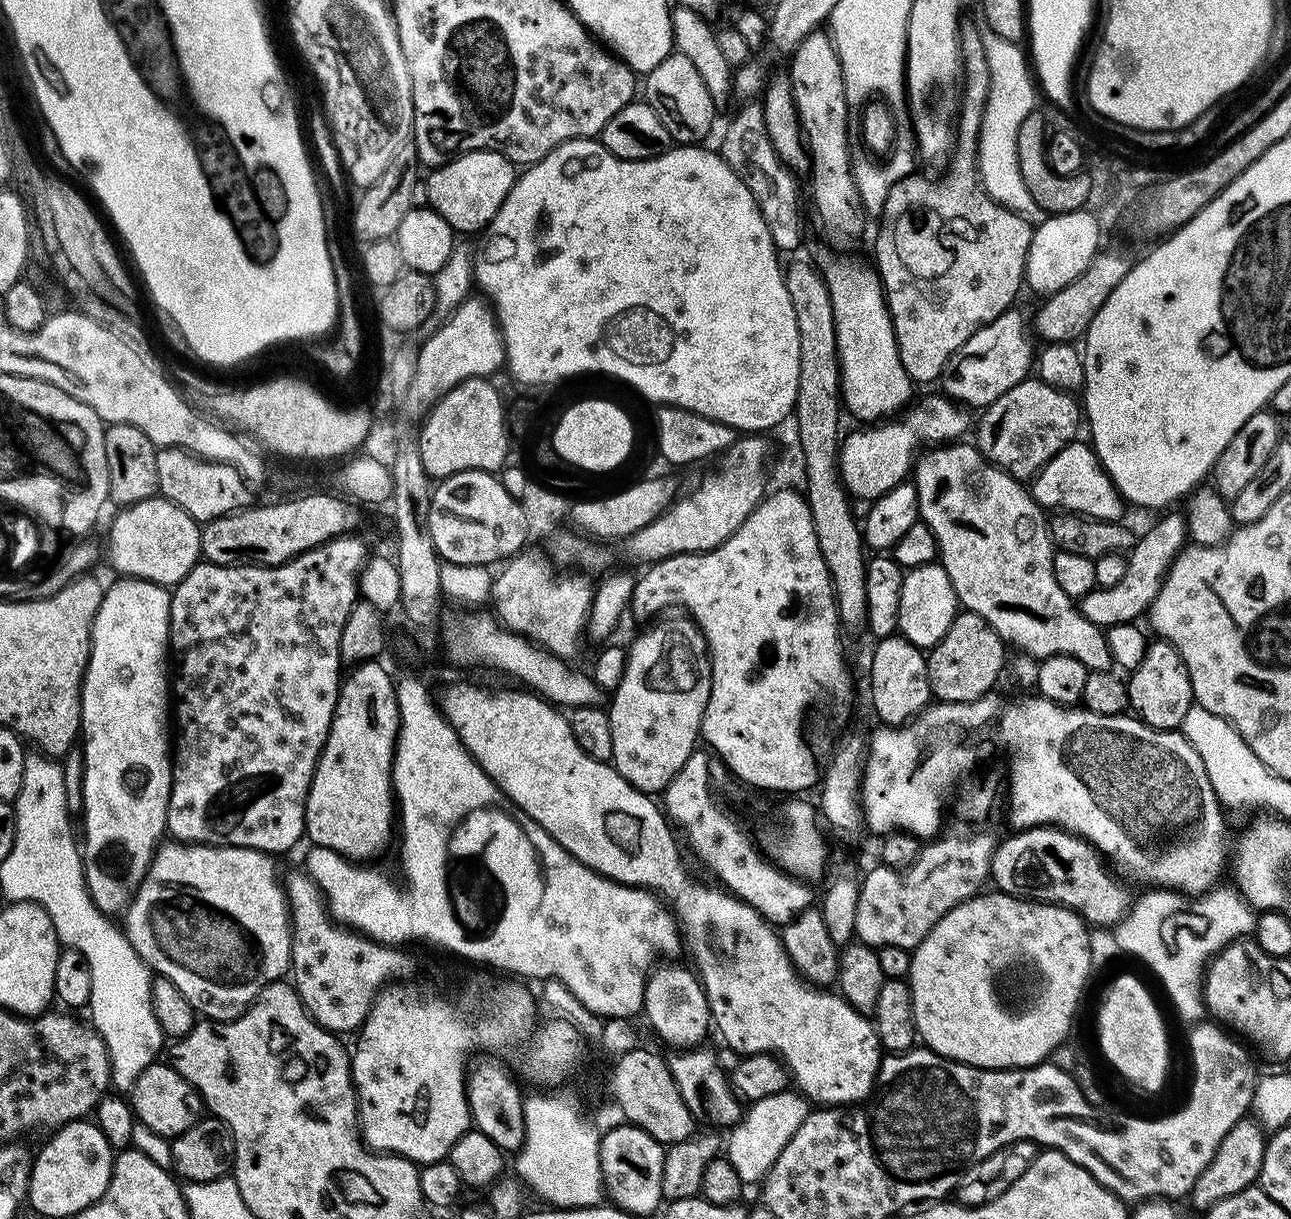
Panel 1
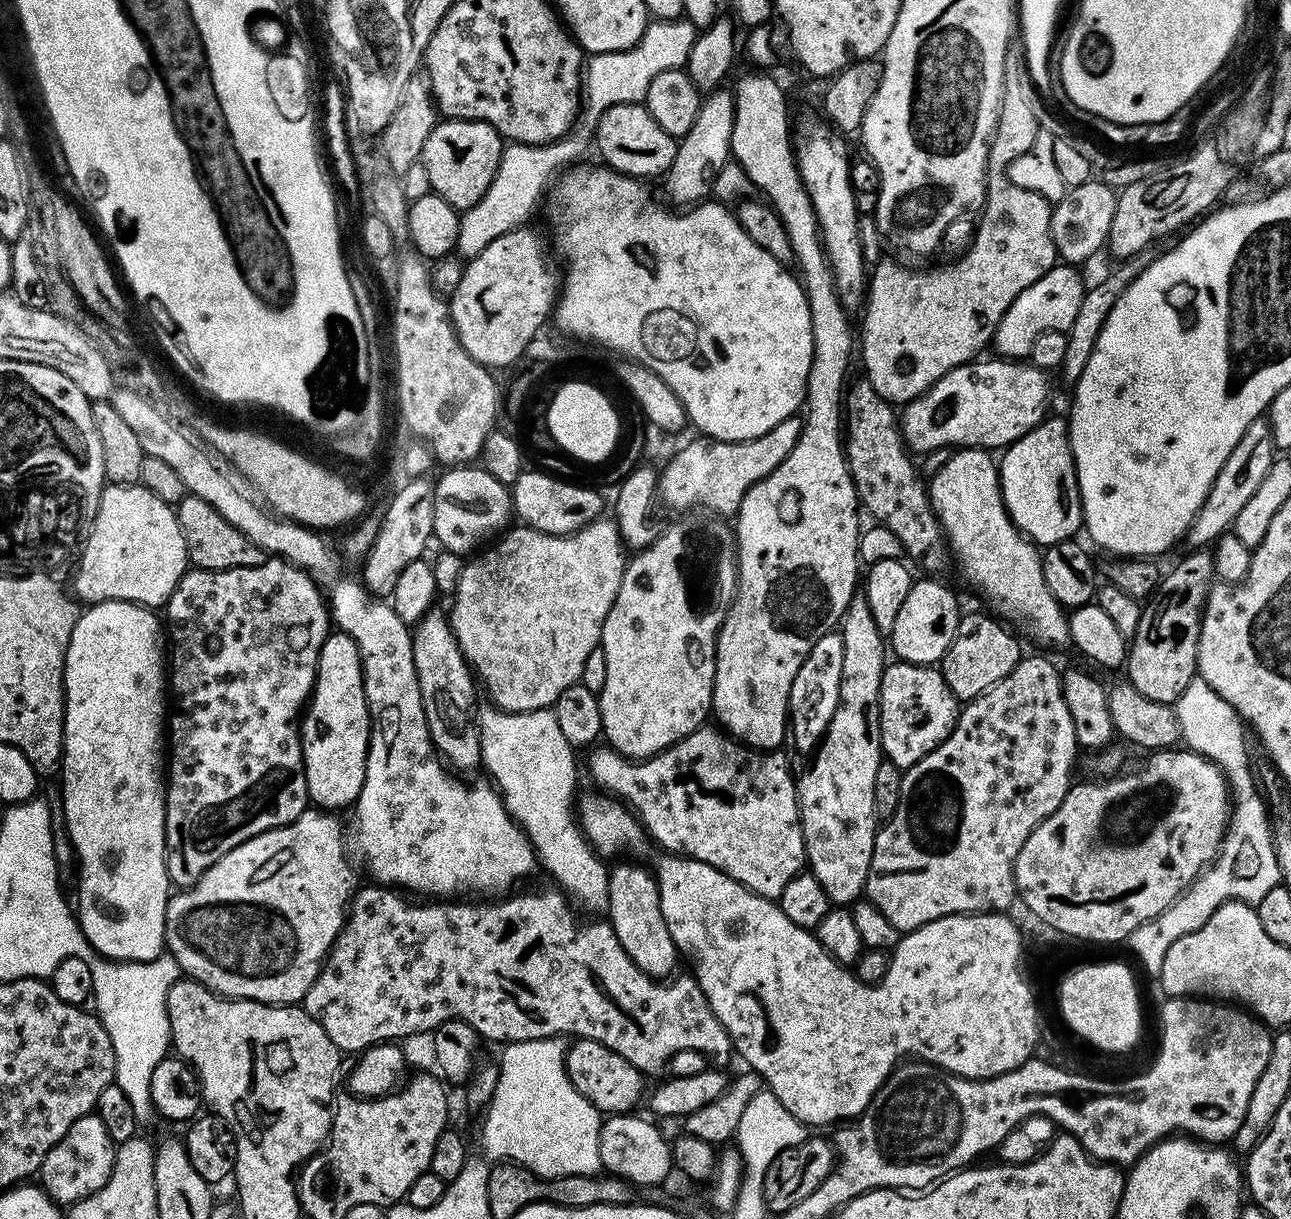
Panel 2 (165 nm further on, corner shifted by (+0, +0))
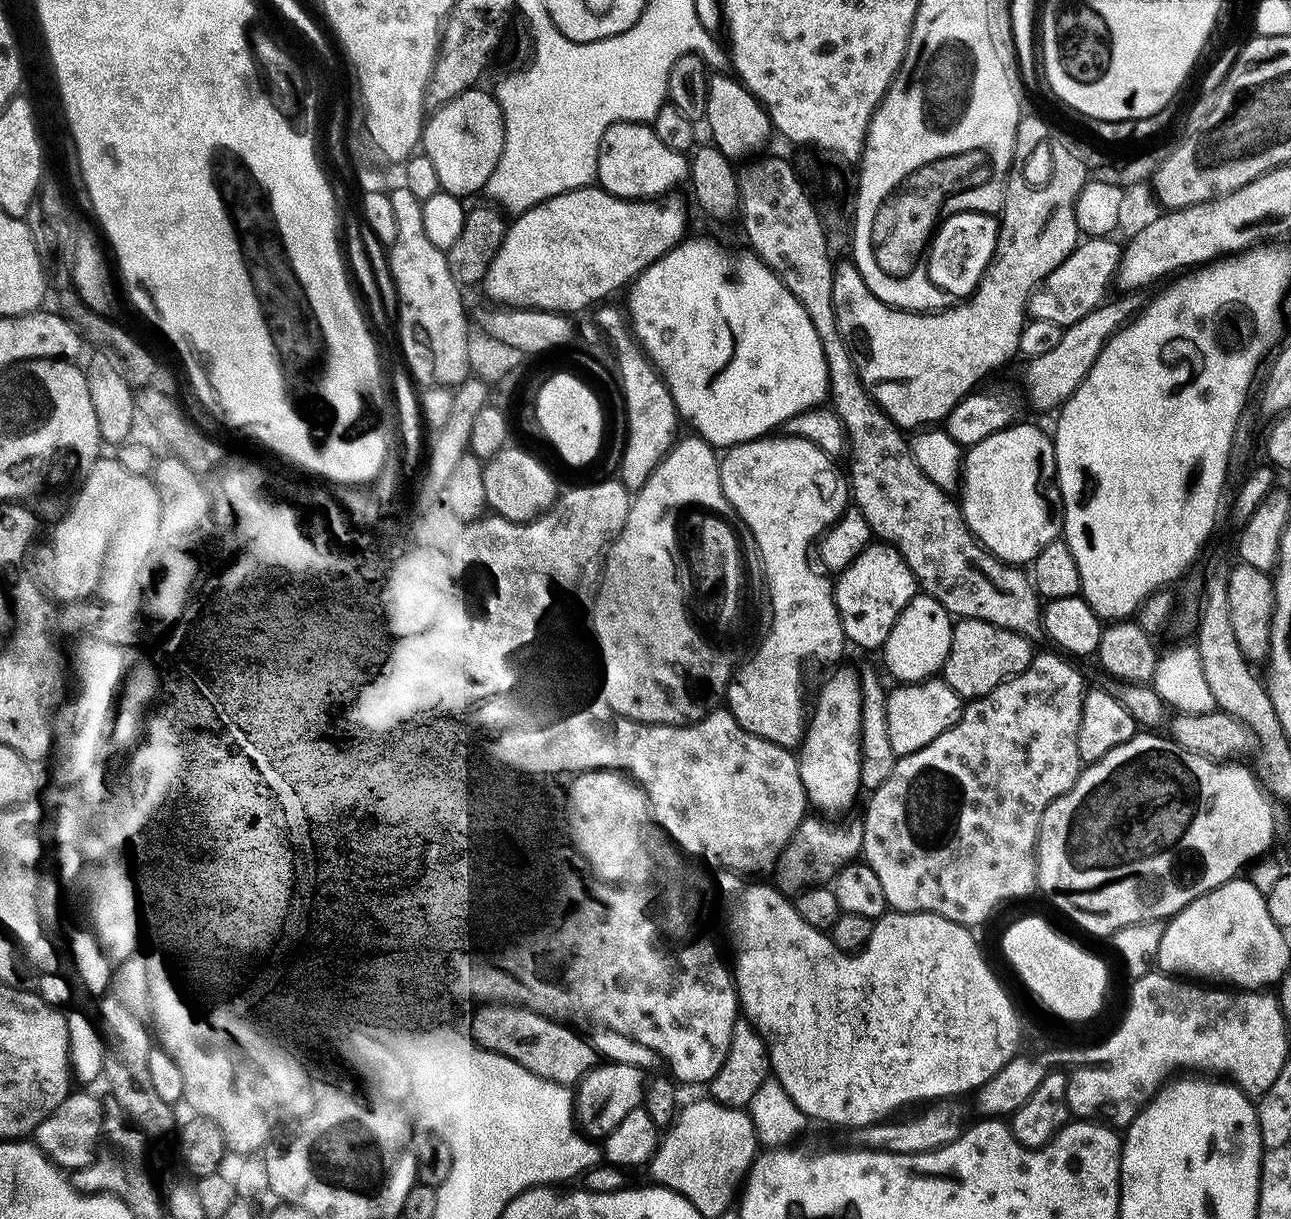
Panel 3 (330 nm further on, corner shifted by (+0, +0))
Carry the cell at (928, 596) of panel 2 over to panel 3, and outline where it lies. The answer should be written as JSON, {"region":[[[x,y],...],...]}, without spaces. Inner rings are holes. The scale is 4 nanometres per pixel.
{"region":[[[918,594],[898,614],[890,634],[886,638],[882,655],[893,681],[916,684],[920,680],[935,677],[943,669],[946,654],[950,654],[953,616],[933,596]]]}

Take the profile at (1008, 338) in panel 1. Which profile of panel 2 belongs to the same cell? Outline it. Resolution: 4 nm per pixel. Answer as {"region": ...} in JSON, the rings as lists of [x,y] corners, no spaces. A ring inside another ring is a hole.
{"region":[[[1067,262],[1057,263],[1034,286],[1026,286],[1014,302],[1010,302],[1010,310],[1002,314],[1002,322],[998,322],[996,332],[992,335],[991,347],[996,348],[995,355],[1009,360],[1023,361],[1034,350],[1034,342],[1047,332],[1068,332],[1074,326],[1074,317],[1078,315],[1078,306],[1082,306],[1082,298],[1086,291],[1086,283],[1079,276],[1077,269]]]}

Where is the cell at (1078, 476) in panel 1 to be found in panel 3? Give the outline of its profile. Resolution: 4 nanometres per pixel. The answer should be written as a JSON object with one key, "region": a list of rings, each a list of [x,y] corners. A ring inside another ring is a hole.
{"region":[[[1017,422],[971,445],[962,461],[958,503],[968,529],[986,551],[1006,564],[1031,565],[1042,546],[1061,539],[1064,530],[1053,437],[1036,424]]]}

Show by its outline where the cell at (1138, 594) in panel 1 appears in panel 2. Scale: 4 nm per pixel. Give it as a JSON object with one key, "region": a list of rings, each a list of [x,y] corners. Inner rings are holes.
{"region":[[[1261,418],[1250,422],[1250,426],[1246,426],[1246,434],[1238,438],[1238,446],[1230,450],[1230,458],[1226,458],[1222,470],[1218,470],[1218,478],[1214,478],[1210,494],[1206,494],[1206,502],[1202,502],[1194,522],[1188,527],[1186,544],[1189,544],[1189,549],[1207,549],[1215,545],[1217,540],[1231,529],[1234,518],[1238,518],[1245,502],[1256,493],[1262,478],[1266,478],[1266,470],[1270,470],[1273,459],[1272,431],[1267,419]]]}

